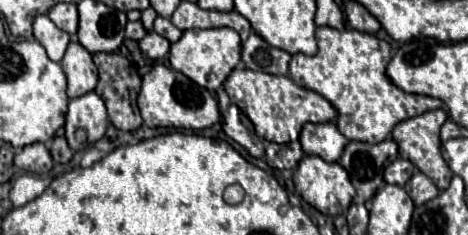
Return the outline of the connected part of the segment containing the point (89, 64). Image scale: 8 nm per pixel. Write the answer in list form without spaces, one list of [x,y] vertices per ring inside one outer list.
[[[78,42],[68,44],[68,52],[62,58],[62,68],[64,68],[64,74],[68,76],[70,98],[84,96],[96,88],[96,82],[98,82],[96,64],[92,62],[90,52],[82,44]]]

